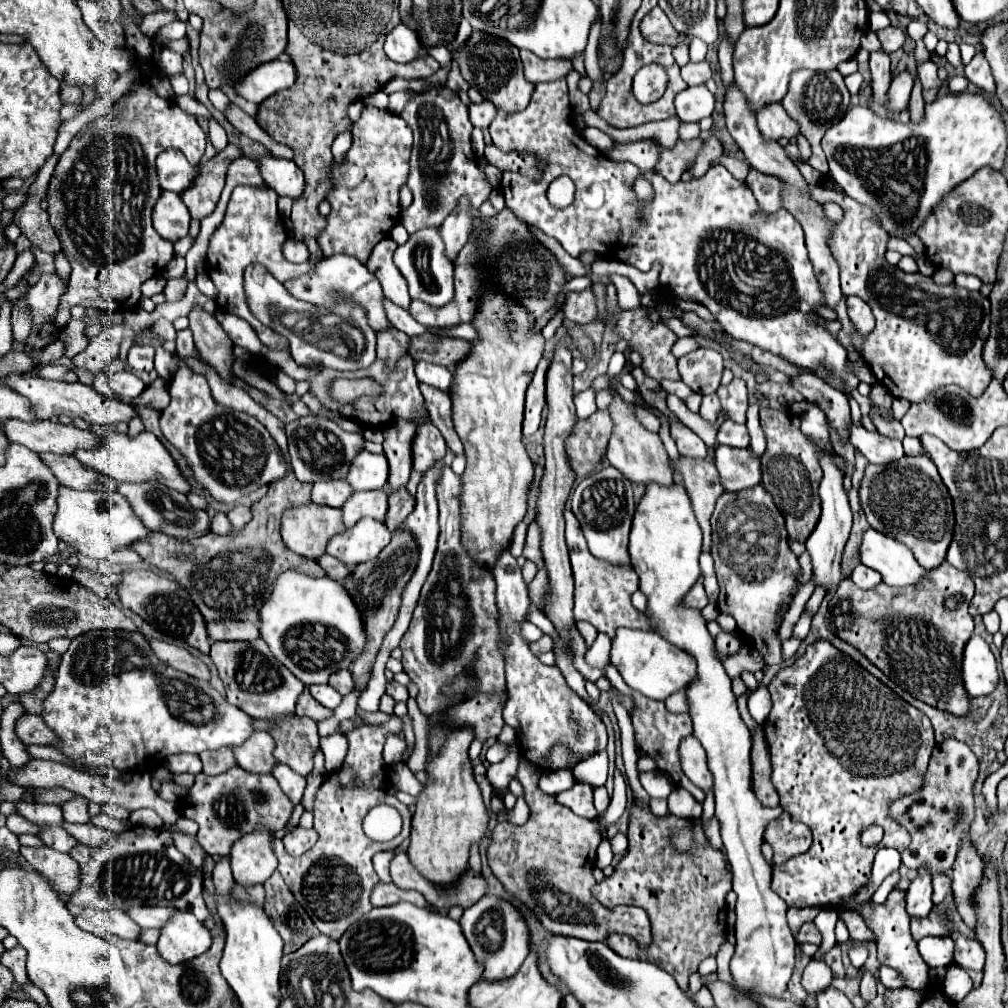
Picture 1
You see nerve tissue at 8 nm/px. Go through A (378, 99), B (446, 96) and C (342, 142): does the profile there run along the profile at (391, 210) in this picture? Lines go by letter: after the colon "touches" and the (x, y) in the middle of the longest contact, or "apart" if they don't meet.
A: touches (376, 107)
B: touches (411, 146)
C: touches (347, 150)

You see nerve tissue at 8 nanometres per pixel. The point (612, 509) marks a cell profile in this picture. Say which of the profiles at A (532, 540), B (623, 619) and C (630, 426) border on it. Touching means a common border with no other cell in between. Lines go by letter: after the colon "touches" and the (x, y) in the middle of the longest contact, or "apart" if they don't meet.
A: apart
B: touches (589, 548)
C: touches (621, 473)

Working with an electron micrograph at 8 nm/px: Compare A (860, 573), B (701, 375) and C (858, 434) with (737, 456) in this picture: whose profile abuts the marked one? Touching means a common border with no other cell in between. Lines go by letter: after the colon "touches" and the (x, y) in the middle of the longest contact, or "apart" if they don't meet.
A: apart
B: apart
C: apart

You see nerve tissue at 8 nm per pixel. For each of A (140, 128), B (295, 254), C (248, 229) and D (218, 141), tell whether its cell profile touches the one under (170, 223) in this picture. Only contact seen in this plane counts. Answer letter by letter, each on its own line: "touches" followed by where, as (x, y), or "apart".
A: touches (152, 221)
B: apart
C: apart
D: apart

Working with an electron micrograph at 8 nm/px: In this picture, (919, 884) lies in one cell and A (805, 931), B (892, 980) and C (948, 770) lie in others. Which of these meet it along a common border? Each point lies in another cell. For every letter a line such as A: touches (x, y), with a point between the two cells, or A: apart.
A: apart
B: apart
C: touches (926, 871)

